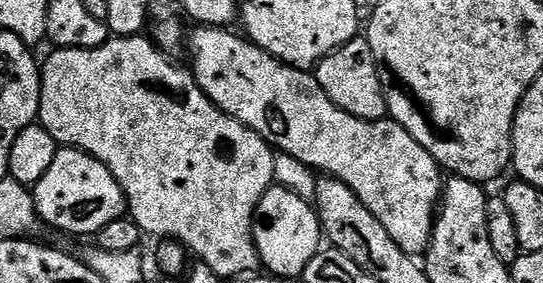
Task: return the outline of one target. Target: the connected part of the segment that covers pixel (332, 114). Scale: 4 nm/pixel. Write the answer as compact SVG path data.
M196 26L191 29L190 44L192 40L196 57L190 63L190 71L205 96L221 112L240 120L247 128L253 128L265 142L280 152L290 154L290 158L298 158L298 162L317 173L346 182L346 186L362 198L362 206L366 206L366 210L370 210L370 214L386 226L386 234L398 242L403 252L414 257L427 252L428 243L432 241L432 221L436 218L446 183L436 159L425 148L418 146L418 142L414 142L414 138L410 138L410 134L398 126L396 120L363 120L354 118L354 114L346 114L346 110L334 106L334 102L326 98L326 90L322 90L311 71L291 68L281 60L275 60L269 52L243 35L235 36L234 33L226 28Z

